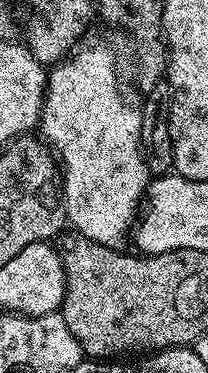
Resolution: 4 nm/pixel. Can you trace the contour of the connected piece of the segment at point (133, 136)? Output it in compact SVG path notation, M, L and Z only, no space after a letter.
M93 42L84 46L48 71L39 134L59 159L63 171L63 205L68 225L82 238L117 248L128 234L130 237L151 181L141 149L143 98L132 85L121 83L121 62L111 43Z

